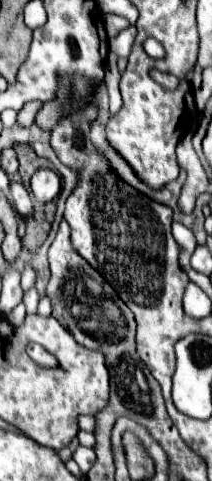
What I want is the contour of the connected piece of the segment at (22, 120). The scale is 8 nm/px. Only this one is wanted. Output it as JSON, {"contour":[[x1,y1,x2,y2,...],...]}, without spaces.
{"contour":[[29,101,29,103,25,103,25,107,17,115,17,123,21,127,31,127,35,123,35,117,37,117,37,113,39,113,41,107,43,107,41,101]]}

